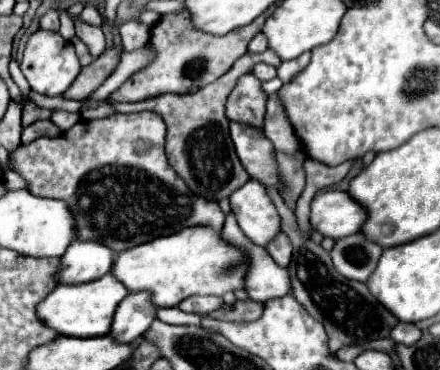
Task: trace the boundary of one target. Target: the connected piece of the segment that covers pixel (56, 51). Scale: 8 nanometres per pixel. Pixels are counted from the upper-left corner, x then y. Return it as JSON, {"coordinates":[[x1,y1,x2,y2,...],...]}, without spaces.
{"coordinates":[[36,31,30,39,28,45,24,49,24,59,20,63,20,69,30,85,30,89,34,93,42,93,42,95,62,95,78,77,80,73,80,63,78,57,74,53,74,47,70,41,64,41,60,37,60,33,50,33,50,31]]}

